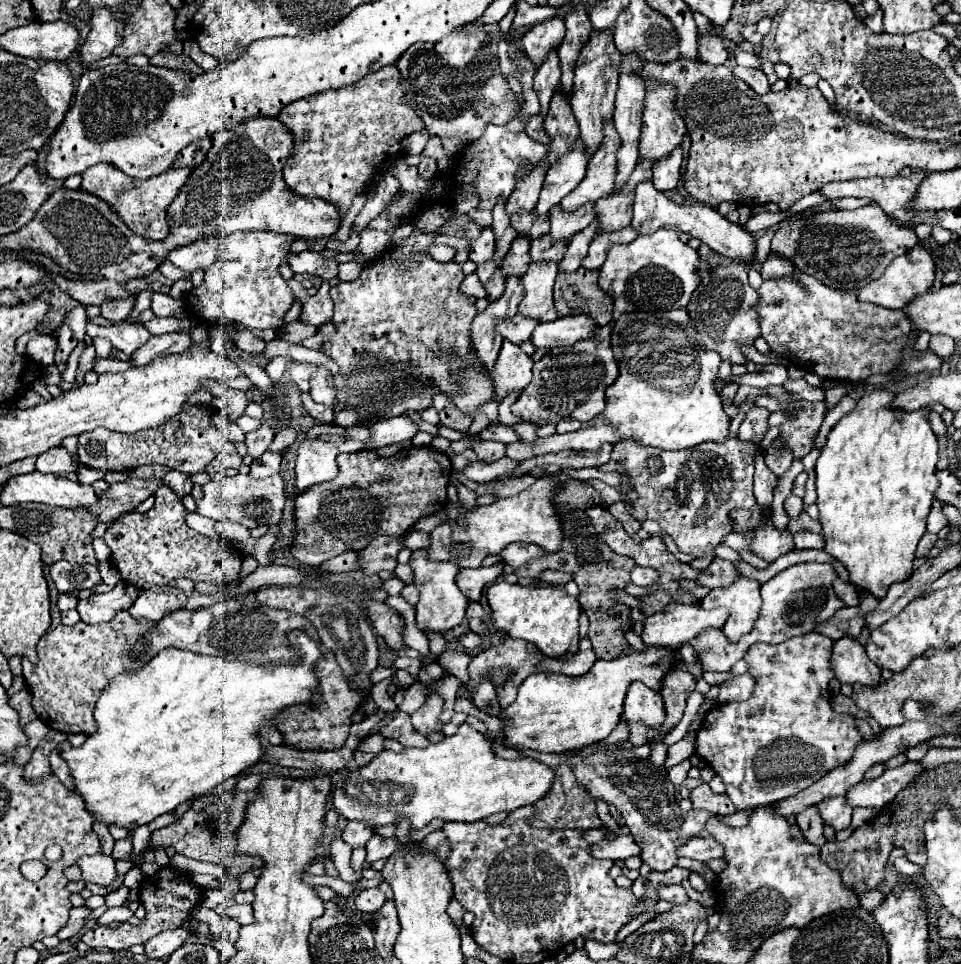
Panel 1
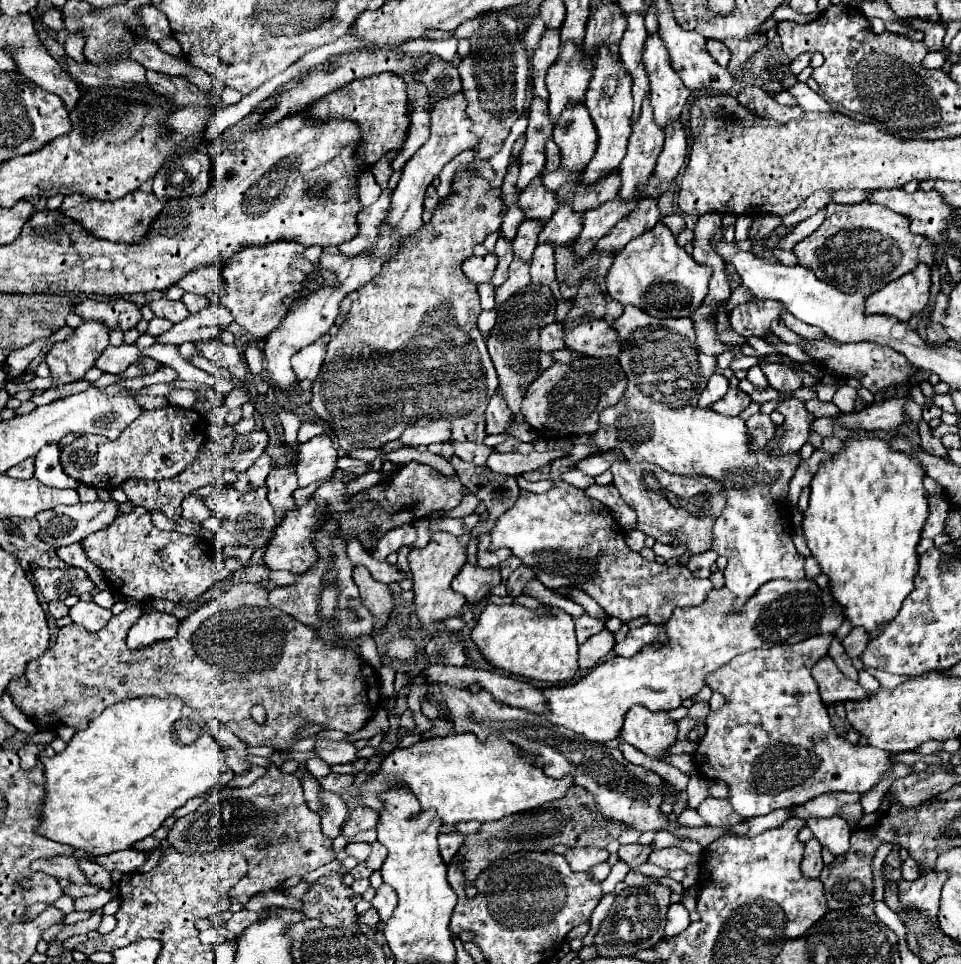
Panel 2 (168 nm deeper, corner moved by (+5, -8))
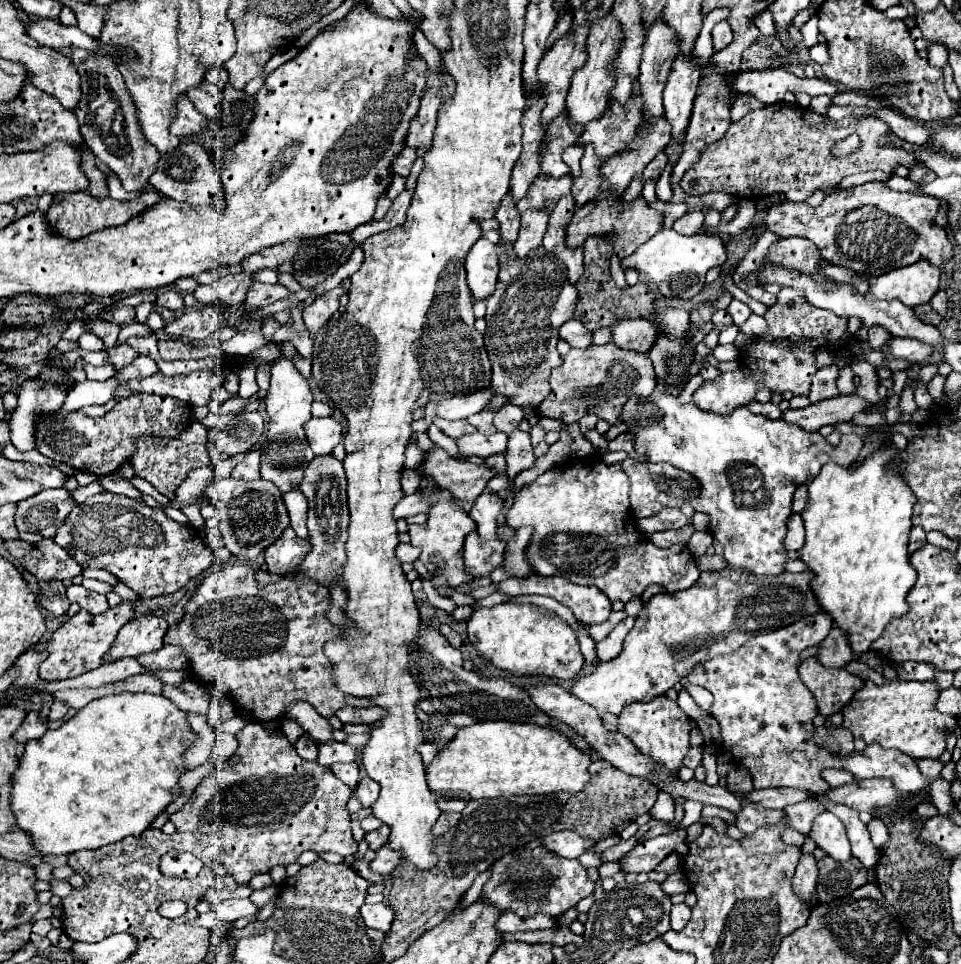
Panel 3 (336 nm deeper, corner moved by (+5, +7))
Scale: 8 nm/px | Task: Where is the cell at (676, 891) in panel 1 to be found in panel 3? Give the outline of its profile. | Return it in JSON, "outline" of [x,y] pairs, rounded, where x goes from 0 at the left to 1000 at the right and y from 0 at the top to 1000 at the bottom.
{"outline":[[[713,937],[700,939],[700,943],[698,943],[698,964],[711,966],[711,962],[717,957],[717,951],[719,951],[719,943]]]}

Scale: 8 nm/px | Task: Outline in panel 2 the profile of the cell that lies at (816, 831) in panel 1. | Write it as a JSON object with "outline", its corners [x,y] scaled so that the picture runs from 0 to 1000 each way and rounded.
{"outline":[[[844,869],[844,871],[840,871],[840,876],[838,876],[838,886],[836,886],[836,894],[834,894],[834,905],[836,905],[838,909],[848,911],[848,909],[852,909],[854,900],[856,900],[854,876],[852,876],[852,871]]]}

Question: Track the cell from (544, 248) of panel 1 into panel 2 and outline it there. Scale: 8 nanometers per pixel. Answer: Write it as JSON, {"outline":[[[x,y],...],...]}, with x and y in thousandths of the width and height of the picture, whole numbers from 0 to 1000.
{"outline":[[[582,216],[578,224],[565,234],[561,241],[561,251],[571,251],[575,257],[582,255],[594,255],[598,251],[598,245],[602,245],[607,232],[594,216]]]}

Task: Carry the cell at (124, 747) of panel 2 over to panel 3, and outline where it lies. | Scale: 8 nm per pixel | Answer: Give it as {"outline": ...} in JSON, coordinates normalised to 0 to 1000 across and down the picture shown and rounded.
{"outline":[[[126,719],[126,721],[113,721],[113,723],[105,723],[95,727],[93,731],[88,731],[86,735],[80,738],[78,744],[74,744],[72,748],[68,748],[61,756],[51,756],[45,765],[28,769],[26,771],[26,781],[20,787],[20,798],[11,804],[11,841],[16,845],[18,858],[26,864],[30,864],[30,868],[34,870],[36,881],[43,887],[70,887],[70,885],[78,885],[84,881],[103,881],[107,877],[113,874],[122,874],[134,866],[145,868],[155,856],[157,852],[172,841],[172,837],[182,829],[182,825],[178,825],[176,818],[180,818],[186,810],[186,806],[193,802],[190,798],[190,781],[193,781],[193,773],[195,769],[205,769],[207,765],[201,762],[201,756],[197,754],[193,740],[182,733],[174,723],[170,721],[157,721],[157,719]]]}

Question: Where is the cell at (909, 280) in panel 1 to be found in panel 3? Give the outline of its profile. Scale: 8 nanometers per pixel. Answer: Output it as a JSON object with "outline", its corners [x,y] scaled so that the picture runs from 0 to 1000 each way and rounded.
{"outline":[[[958,269],[946,277],[935,277],[917,285],[902,304],[902,310],[913,312],[938,312],[946,318],[967,314],[969,308],[977,302],[979,279],[969,275],[967,271]]]}

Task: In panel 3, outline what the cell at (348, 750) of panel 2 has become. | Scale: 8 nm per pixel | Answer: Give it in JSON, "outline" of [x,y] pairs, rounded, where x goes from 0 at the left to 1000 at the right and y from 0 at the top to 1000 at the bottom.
{"outline":[[[305,727],[299,738],[297,738],[297,744],[299,746],[307,746],[315,756],[317,760],[328,767],[330,771],[340,771],[347,767],[344,762],[344,752],[338,744],[334,744],[324,731],[319,731],[319,727]]]}

